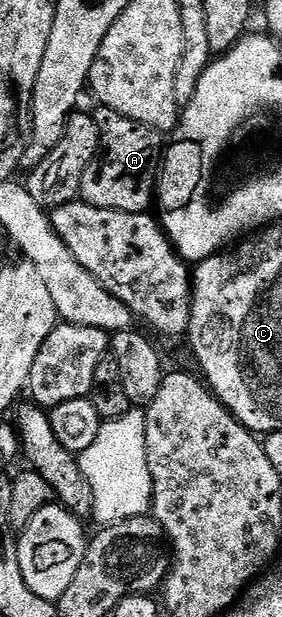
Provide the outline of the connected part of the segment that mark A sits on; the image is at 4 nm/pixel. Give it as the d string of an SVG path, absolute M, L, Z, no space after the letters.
M97 105L94 117L100 129L100 147L82 176L80 198L90 206L142 214L154 202L162 169L161 135L146 124L138 124L110 108Z

